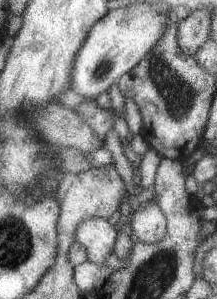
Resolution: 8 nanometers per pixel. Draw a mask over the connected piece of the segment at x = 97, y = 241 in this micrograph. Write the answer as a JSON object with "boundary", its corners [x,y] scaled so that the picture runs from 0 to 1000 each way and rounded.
{"boundary":[[[401,729],[346,769],[341,809],[392,829],[401,873],[447,890],[484,883],[484,863],[521,849],[521,823],[539,789],[525,756],[475,729]]]}

